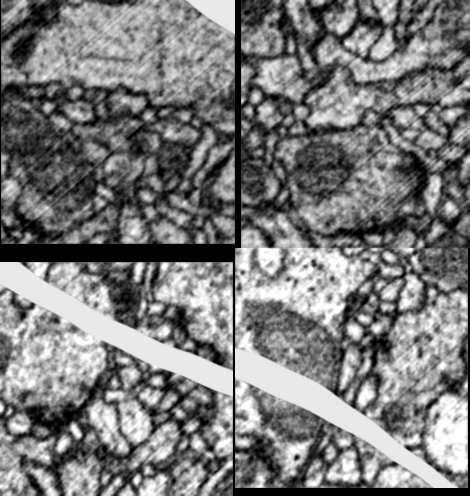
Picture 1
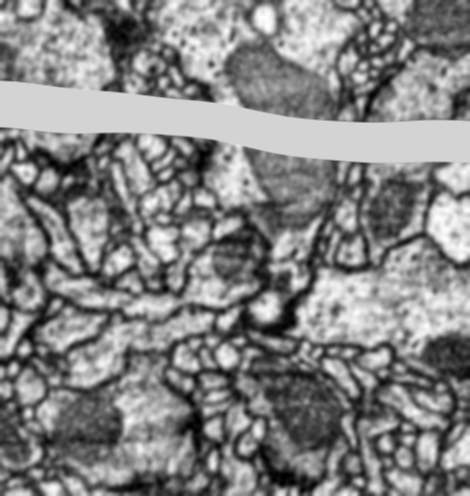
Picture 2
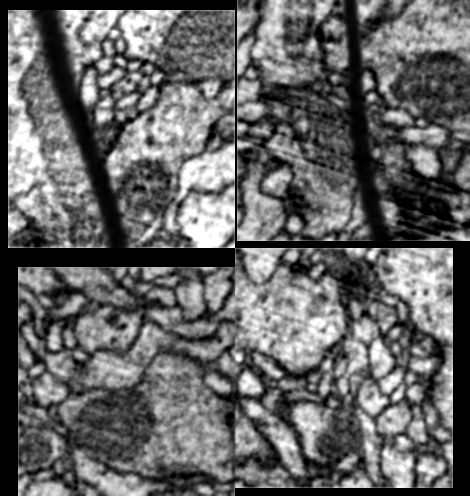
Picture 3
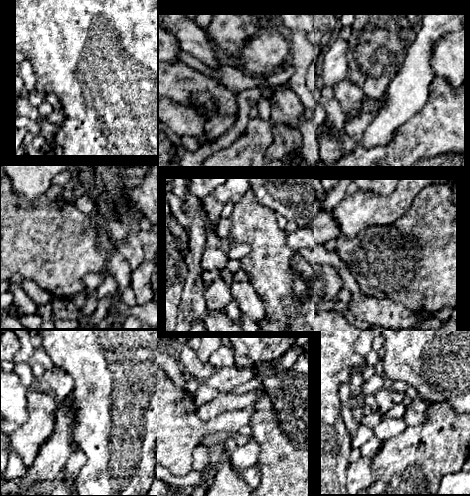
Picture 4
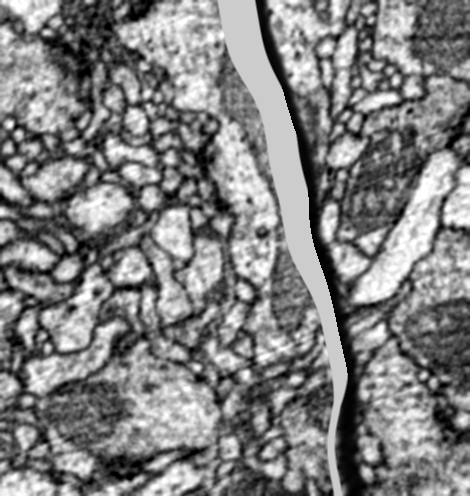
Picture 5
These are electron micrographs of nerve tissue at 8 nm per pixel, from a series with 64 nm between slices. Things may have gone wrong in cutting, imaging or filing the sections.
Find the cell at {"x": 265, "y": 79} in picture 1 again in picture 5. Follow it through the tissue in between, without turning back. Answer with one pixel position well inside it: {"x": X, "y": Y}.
{"x": 72, "y": 325}

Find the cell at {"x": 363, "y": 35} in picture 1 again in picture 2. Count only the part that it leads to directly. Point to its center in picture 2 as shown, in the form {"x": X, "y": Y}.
{"x": 130, "y": 281}

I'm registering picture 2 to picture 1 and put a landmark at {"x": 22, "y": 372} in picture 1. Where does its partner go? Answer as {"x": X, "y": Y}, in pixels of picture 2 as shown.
{"x": 32, "y": 77}

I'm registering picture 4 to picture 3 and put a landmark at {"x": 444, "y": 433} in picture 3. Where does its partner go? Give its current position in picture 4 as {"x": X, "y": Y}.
{"x": 54, "y": 361}

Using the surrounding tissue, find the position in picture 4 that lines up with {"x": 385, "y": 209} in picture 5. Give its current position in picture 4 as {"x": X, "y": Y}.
{"x": 389, "y": 57}

